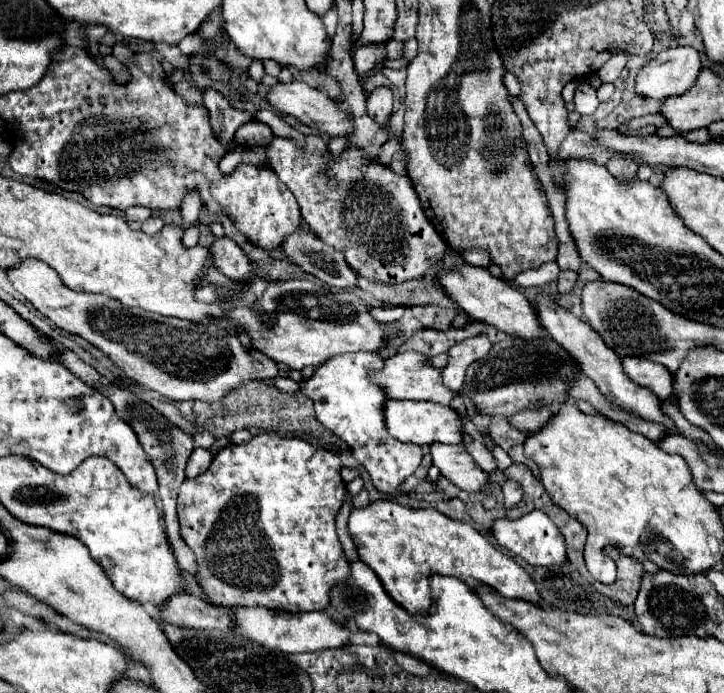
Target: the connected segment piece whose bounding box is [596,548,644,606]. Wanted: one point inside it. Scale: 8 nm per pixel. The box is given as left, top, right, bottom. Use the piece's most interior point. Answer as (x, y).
(625, 589)

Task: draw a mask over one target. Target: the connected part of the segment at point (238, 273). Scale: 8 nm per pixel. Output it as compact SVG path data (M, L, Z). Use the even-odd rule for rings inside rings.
M230 238L214 240L212 246L210 246L210 254L212 254L214 266L218 270L222 270L228 278L246 280L246 278L252 276L248 256L236 246L234 240L230 240Z

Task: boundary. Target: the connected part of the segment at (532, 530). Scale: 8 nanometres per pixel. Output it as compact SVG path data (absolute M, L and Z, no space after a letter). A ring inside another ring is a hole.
M530 512L528 516L522 516L518 520L498 518L498 520L492 522L490 532L502 548L520 556L528 564L552 566L552 564L564 564L566 562L564 536L560 536L560 530L552 524L552 520L548 520L548 516L544 516L544 512Z

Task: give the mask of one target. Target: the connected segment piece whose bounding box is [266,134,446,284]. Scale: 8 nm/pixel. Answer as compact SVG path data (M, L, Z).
M308 134L304 136L304 142L276 136L272 138L266 154L268 164L272 164L278 178L292 190L294 198L298 200L306 226L316 232L322 242L340 250L348 266L358 276L364 276L372 282L400 284L416 276L428 276L442 262L446 244L436 228L432 228L430 220L424 216L424 210L420 208L420 200L408 176L398 174L388 164L370 158L364 148L346 148L338 158L328 150L328 144L322 136Z

